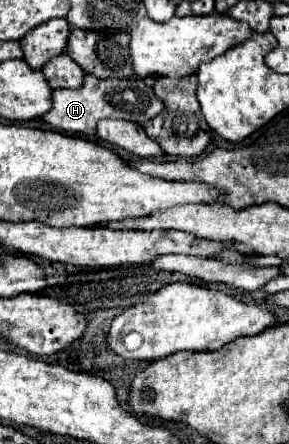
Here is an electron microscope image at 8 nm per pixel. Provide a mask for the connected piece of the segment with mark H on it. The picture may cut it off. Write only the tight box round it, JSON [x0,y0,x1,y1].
[41,74,163,136]

